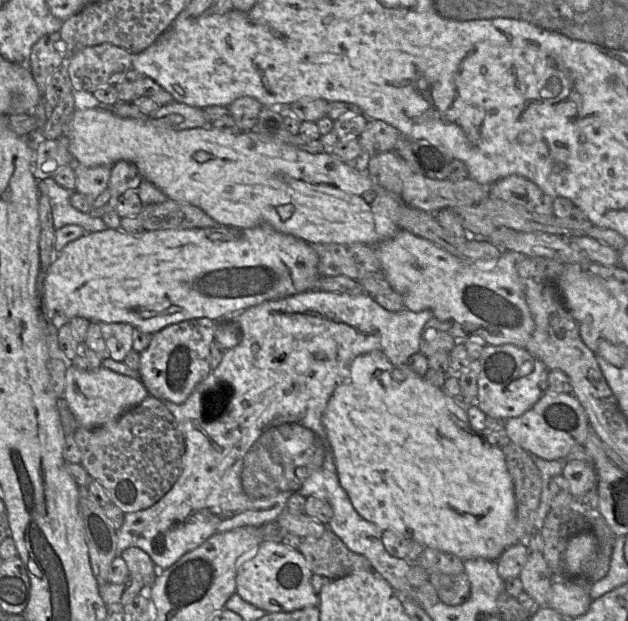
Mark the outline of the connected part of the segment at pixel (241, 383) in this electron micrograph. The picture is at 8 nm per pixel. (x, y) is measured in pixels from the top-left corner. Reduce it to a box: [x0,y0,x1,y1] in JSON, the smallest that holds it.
[116,291,433,599]

